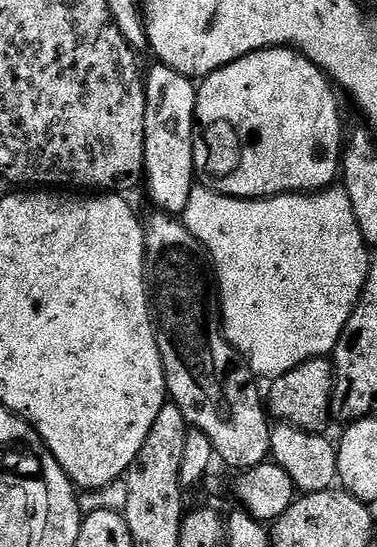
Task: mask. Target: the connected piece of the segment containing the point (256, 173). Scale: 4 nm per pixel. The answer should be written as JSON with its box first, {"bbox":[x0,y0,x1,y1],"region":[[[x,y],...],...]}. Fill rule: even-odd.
{"bbox":[191,49,343,199],"region":[[[261,49],[258,53],[249,53],[219,71],[204,78],[195,93],[195,128],[191,133],[193,147],[193,171],[202,186],[216,189],[226,197],[243,197],[260,199],[263,197],[280,197],[282,193],[307,193],[330,188],[338,180],[339,162],[342,158],[343,137],[341,141],[341,119],[337,115],[337,97],[334,86],[328,77],[313,62],[300,53],[287,49]]]}

